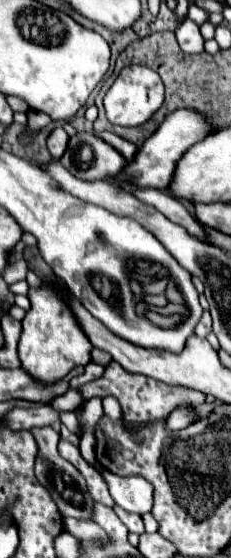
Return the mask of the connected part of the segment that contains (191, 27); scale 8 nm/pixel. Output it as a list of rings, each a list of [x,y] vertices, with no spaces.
[[[185,19],[179,27],[177,27],[177,31],[175,31],[175,35],[177,35],[177,41],[179,41],[179,45],[181,45],[181,49],[185,51],[185,53],[201,53],[201,51],[205,51],[205,39],[201,37],[201,31],[199,31],[199,25],[193,21],[193,19]]]

